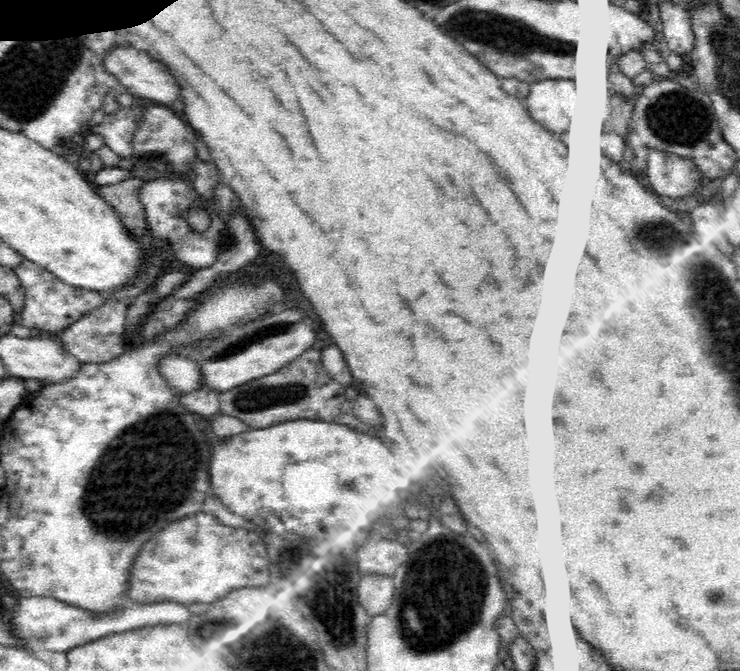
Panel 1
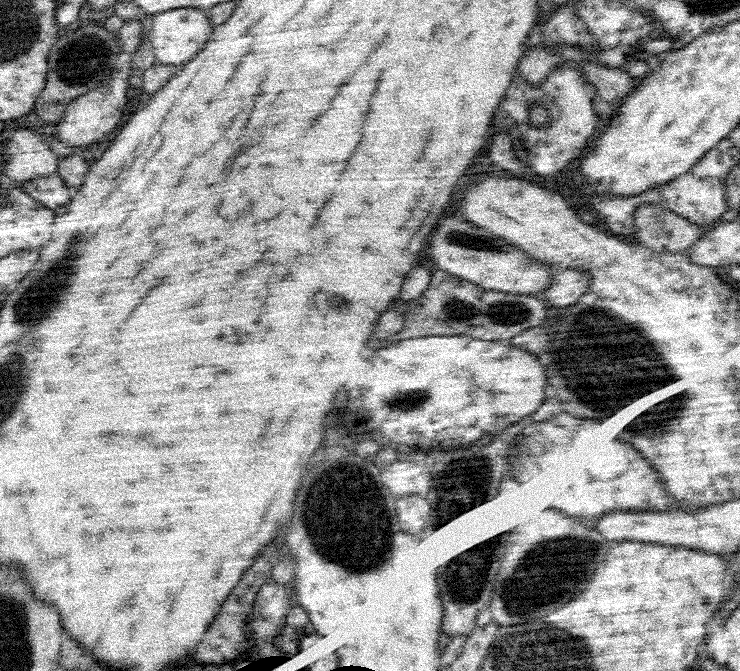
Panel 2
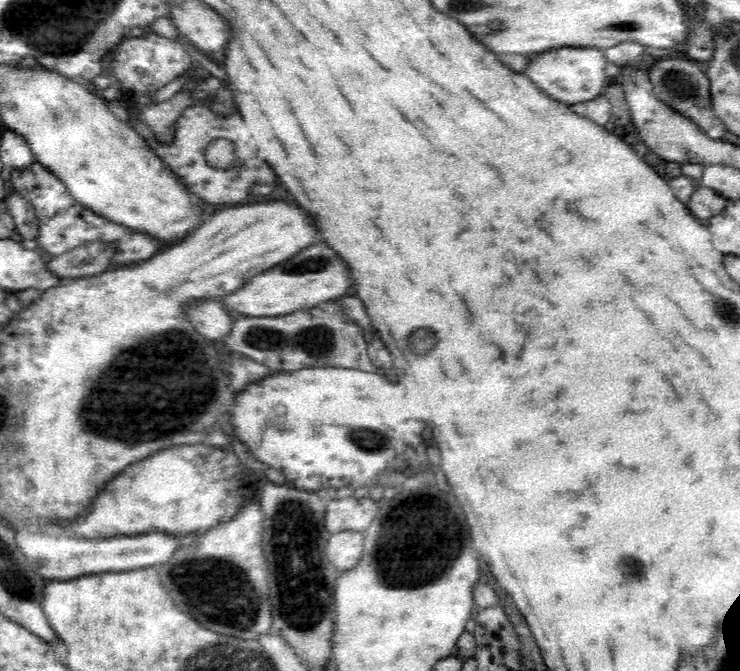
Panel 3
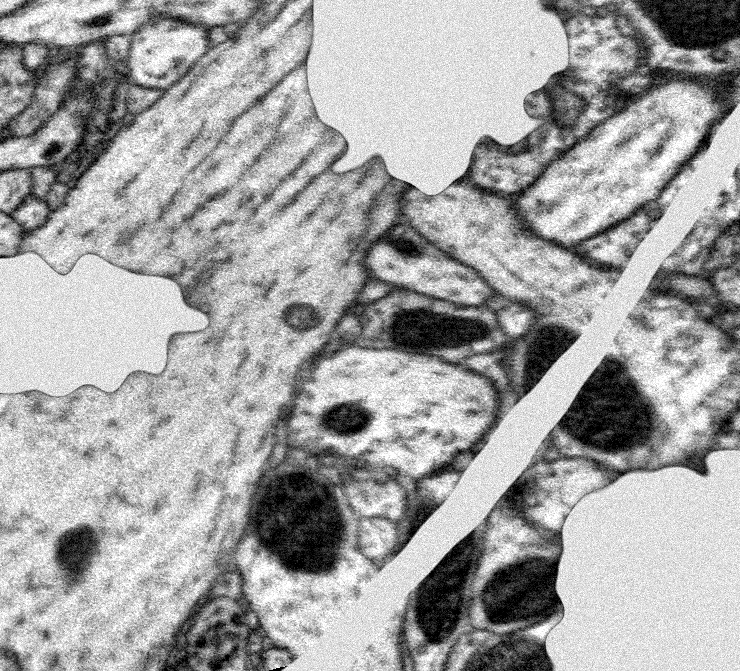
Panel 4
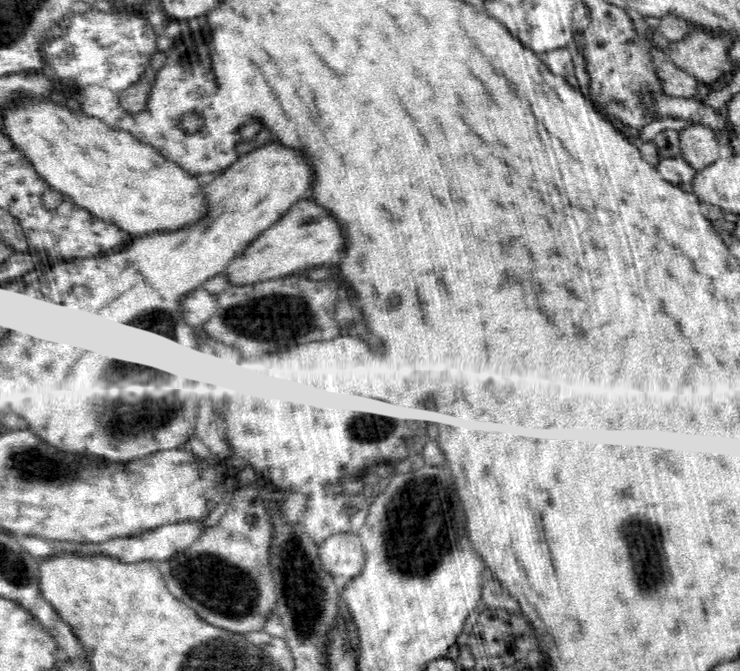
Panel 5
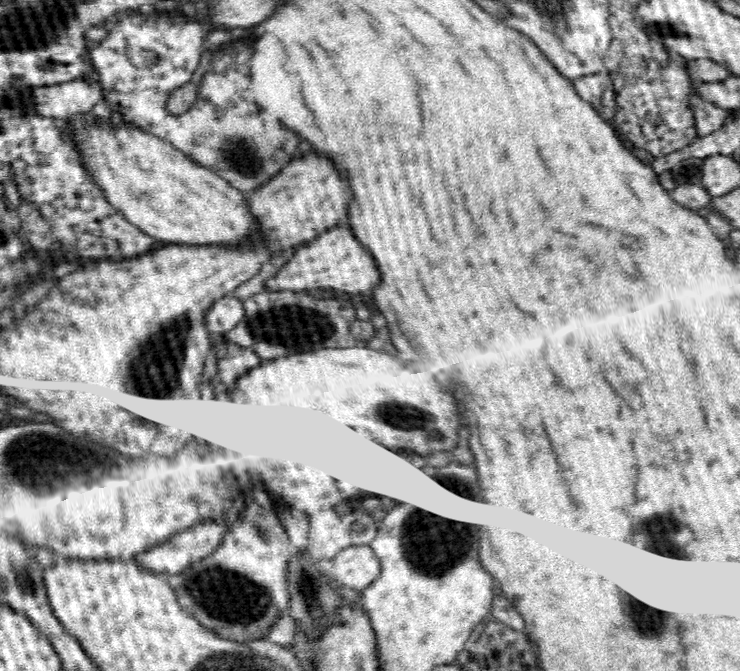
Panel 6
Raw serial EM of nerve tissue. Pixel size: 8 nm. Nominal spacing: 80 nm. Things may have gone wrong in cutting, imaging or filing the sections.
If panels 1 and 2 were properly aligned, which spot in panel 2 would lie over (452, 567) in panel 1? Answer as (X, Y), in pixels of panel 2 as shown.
(339, 499)

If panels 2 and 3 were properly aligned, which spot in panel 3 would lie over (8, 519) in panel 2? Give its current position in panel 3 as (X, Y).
(725, 557)

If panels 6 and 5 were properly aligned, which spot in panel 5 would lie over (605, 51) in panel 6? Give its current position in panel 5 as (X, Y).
(572, 21)

